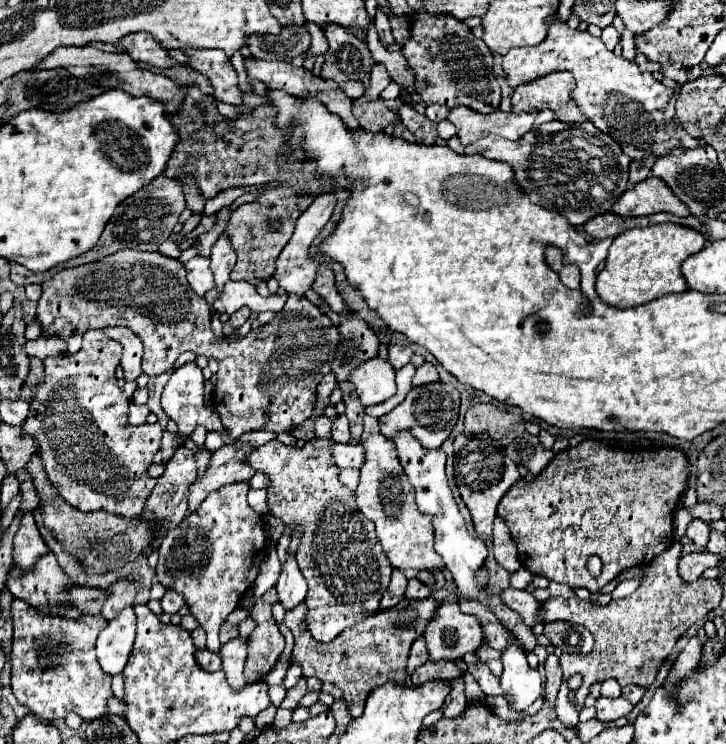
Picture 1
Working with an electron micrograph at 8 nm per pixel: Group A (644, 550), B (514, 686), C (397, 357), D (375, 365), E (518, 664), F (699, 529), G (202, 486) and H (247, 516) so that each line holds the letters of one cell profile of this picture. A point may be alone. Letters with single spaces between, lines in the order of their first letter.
A
B E
C
D
F
G
H

